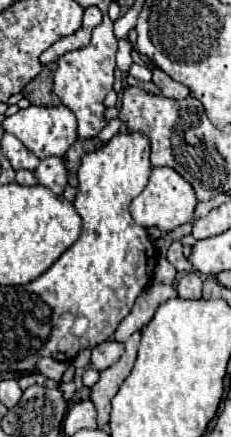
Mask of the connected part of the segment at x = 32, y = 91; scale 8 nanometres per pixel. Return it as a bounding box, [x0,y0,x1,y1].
[23,66,59,106]

